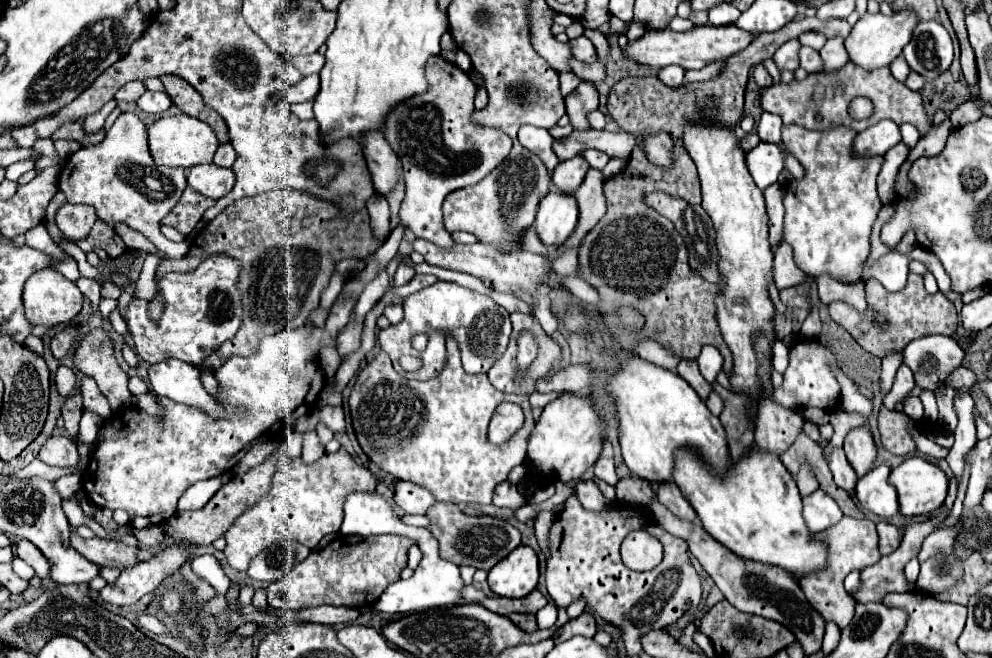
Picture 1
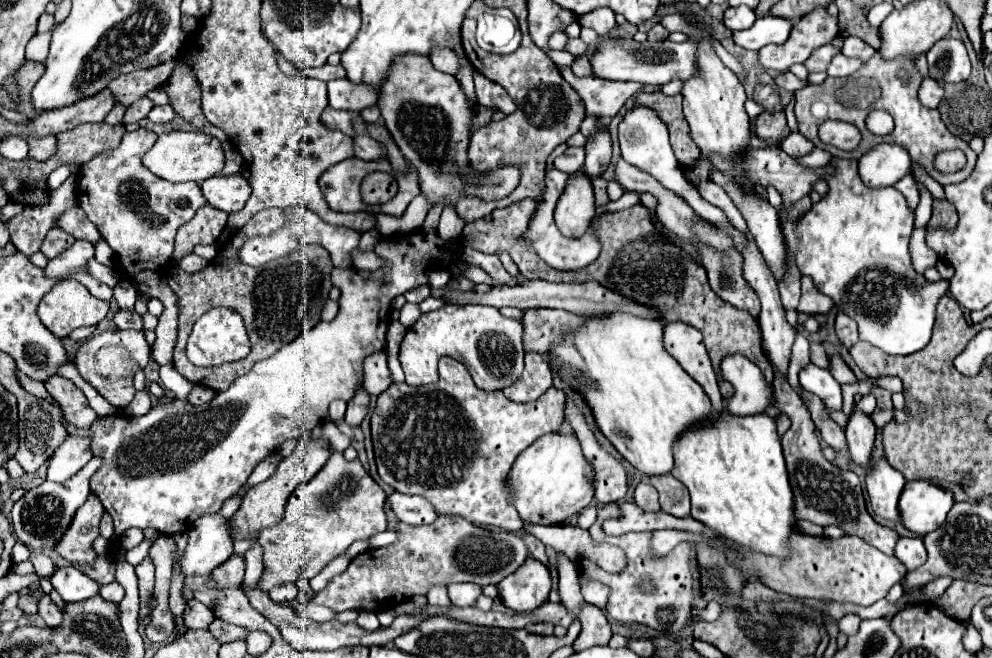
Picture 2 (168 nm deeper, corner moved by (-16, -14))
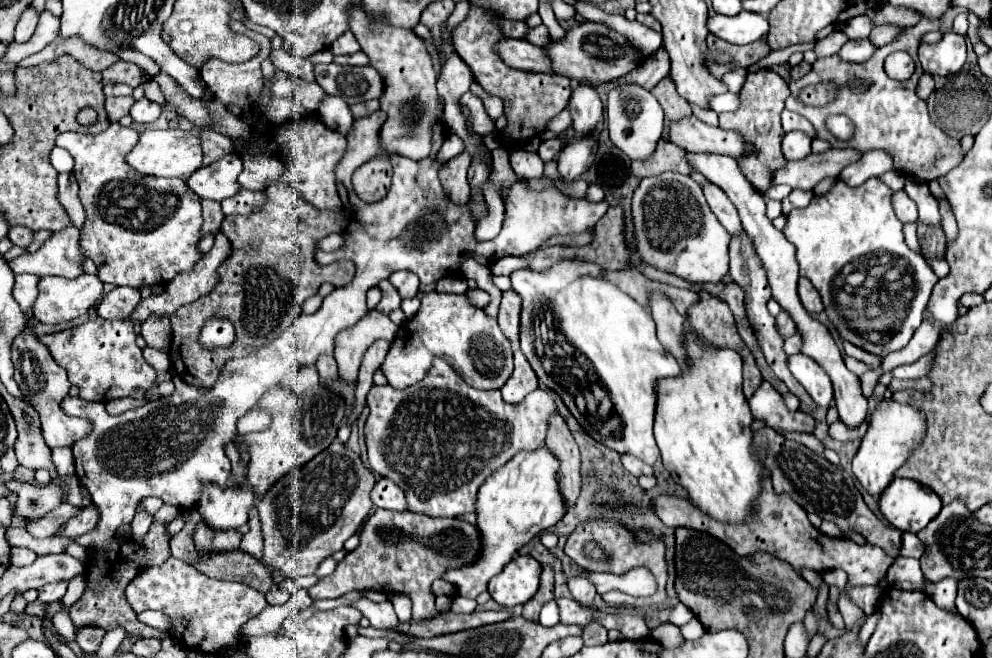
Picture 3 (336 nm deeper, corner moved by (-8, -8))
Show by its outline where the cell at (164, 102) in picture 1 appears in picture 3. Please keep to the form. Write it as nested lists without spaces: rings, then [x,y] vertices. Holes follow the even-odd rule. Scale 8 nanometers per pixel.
[[[148,99],[136,101],[136,103],[132,105],[132,109],[130,109],[132,119],[138,121],[138,123],[150,123],[150,121],[156,121],[156,119],[160,117],[160,113],[162,113],[160,105],[158,105],[158,103],[152,103],[152,101],[148,101]]]

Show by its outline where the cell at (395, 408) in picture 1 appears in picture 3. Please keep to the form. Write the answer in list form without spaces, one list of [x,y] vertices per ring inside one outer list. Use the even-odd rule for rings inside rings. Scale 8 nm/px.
[[[434,357],[432,361],[432,367],[428,371],[428,375],[408,387],[408,389],[392,389],[390,385],[374,385],[368,393],[368,407],[370,407],[370,415],[366,419],[366,447],[368,447],[368,461],[370,461],[370,467],[372,471],[376,471],[380,477],[386,477],[386,479],[392,479],[396,485],[400,485],[400,489],[406,493],[406,501],[408,501],[408,511],[414,511],[414,513],[424,513],[424,515],[430,515],[430,517],[462,517],[466,513],[474,513],[476,511],[476,495],[478,495],[478,489],[480,485],[484,483],[484,479],[488,475],[492,475],[498,467],[502,467],[508,459],[512,459],[518,451],[534,451],[538,447],[544,445],[544,439],[546,439],[546,433],[548,433],[548,421],[552,417],[552,413],[558,413],[558,407],[554,403],[554,399],[544,391],[544,389],[536,389],[532,391],[524,401],[512,405],[512,403],[506,403],[500,395],[498,389],[494,391],[476,391],[474,387],[468,387],[466,381],[452,369],[452,365],[448,365],[442,357]]]

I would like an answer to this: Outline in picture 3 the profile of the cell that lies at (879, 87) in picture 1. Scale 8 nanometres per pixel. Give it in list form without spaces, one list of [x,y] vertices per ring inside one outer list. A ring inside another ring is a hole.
[[[924,19],[924,21],[916,23],[914,27],[908,27],[906,31],[902,31],[888,45],[876,49],[874,55],[866,63],[858,63],[858,65],[844,63],[838,55],[816,59],[810,73],[806,73],[798,81],[790,81],[790,97],[786,99],[786,109],[806,117],[814,125],[816,137],[828,141],[836,149],[856,149],[856,151],[884,149],[884,151],[892,153],[896,171],[902,175],[918,177],[918,179],[930,183],[936,177],[950,173],[964,159],[964,151],[960,147],[960,141],[956,141],[954,137],[948,137],[940,127],[936,127],[930,121],[926,101],[922,101],[916,95],[916,83],[918,83],[920,75],[924,73],[918,63],[918,55],[916,55],[918,45],[920,45],[920,37],[928,31],[938,31],[938,29],[940,29],[940,19],[938,21]],[[894,51],[906,51],[916,61],[916,71],[906,81],[890,79],[884,73],[884,59]],[[818,81],[834,81],[836,83],[836,97],[824,107],[808,107],[798,99],[798,95],[806,85],[816,85]],[[834,113],[846,115],[854,121],[856,131],[850,141],[838,141],[826,131],[824,117],[834,115]]]

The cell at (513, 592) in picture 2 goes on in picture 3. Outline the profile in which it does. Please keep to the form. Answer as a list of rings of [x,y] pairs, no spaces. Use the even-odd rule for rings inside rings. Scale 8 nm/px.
[[[516,555],[504,571],[490,579],[492,599],[504,607],[516,607],[530,601],[538,591],[542,565],[530,555]]]

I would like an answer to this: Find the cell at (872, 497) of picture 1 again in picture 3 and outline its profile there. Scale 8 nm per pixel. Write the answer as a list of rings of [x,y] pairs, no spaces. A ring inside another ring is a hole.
[[[880,401],[876,411],[870,417],[870,427],[862,437],[862,445],[852,459],[852,473],[862,483],[862,487],[874,497],[880,499],[882,491],[892,483],[896,469],[906,461],[906,457],[920,445],[926,431],[924,413],[910,405],[900,405],[896,401]]]

